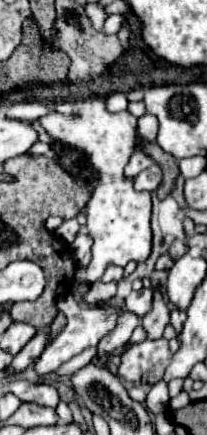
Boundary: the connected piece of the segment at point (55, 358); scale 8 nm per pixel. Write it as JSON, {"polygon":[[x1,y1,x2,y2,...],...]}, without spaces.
{"polygon":[[64,294,60,300,58,300,58,310,62,310,68,318,68,324,66,328,44,348,44,352,36,358,34,362,34,370,38,376,46,376,50,372,54,372,60,364,68,362,72,356,84,352,86,348,90,346,96,346,102,336,106,336,112,328,114,328,114,318,118,318,120,310,118,308,112,308,112,306,92,306,92,308,82,308,80,304,76,304,74,298,70,298,70,294]]}

